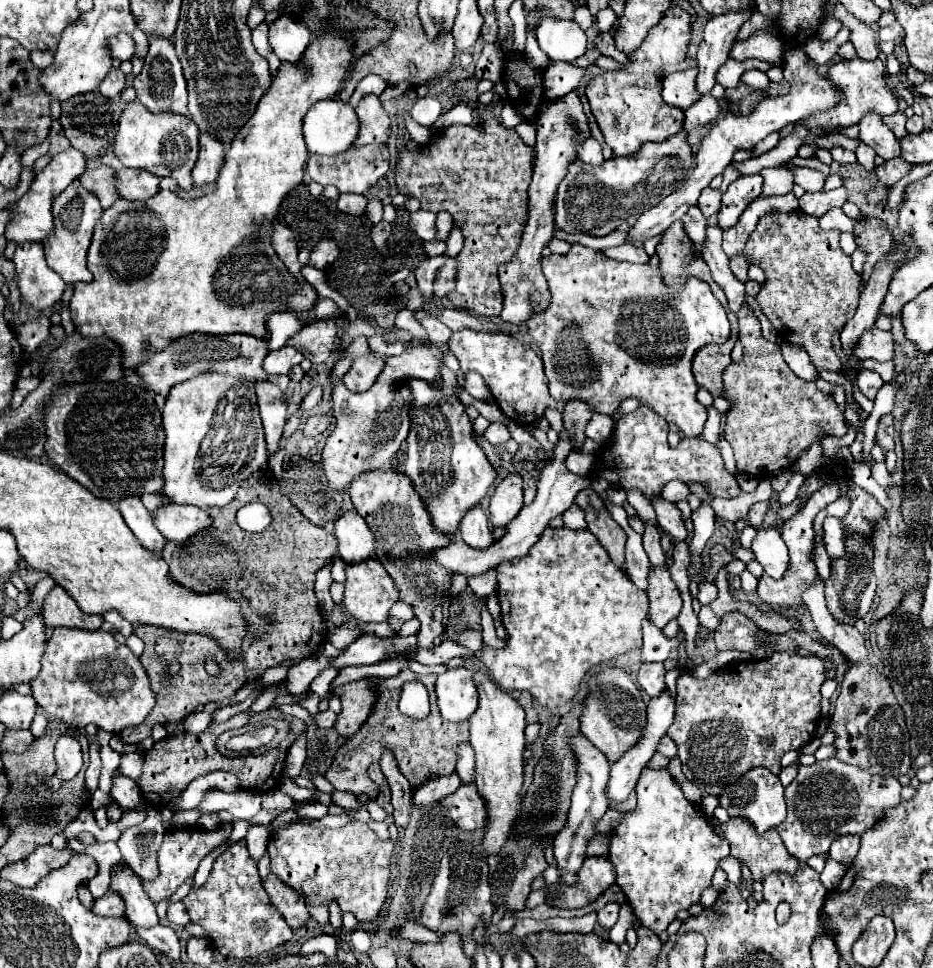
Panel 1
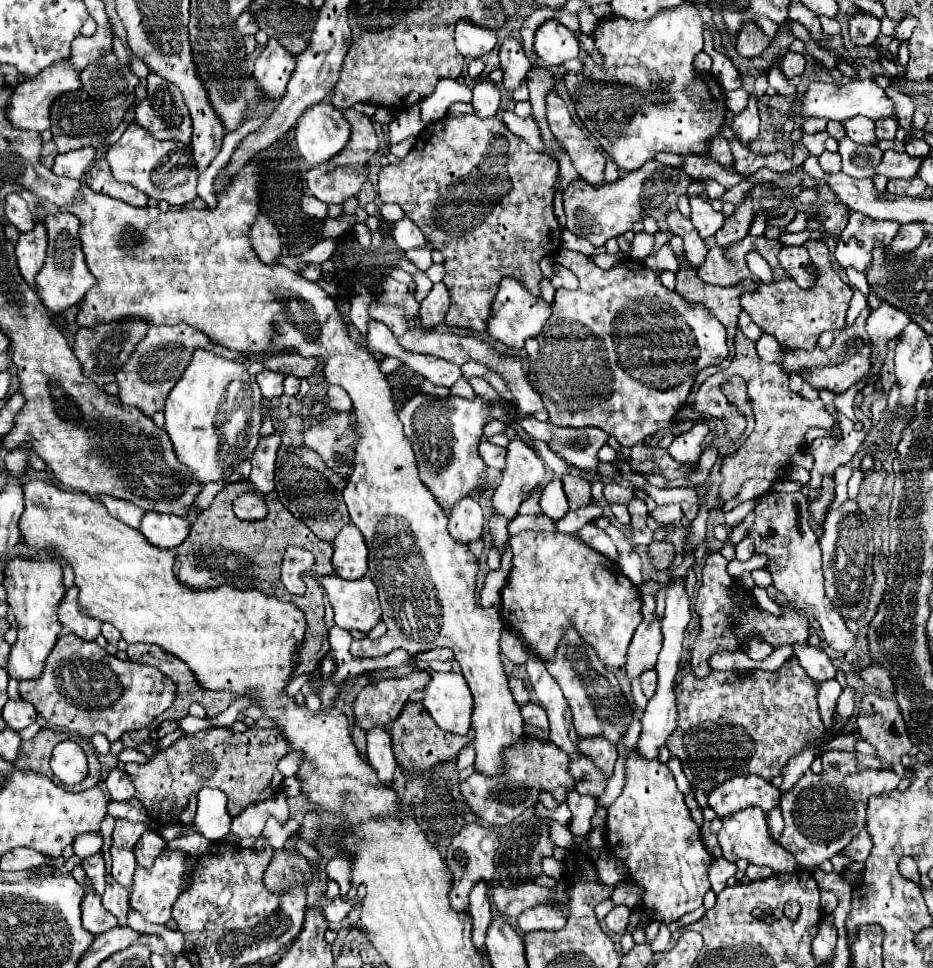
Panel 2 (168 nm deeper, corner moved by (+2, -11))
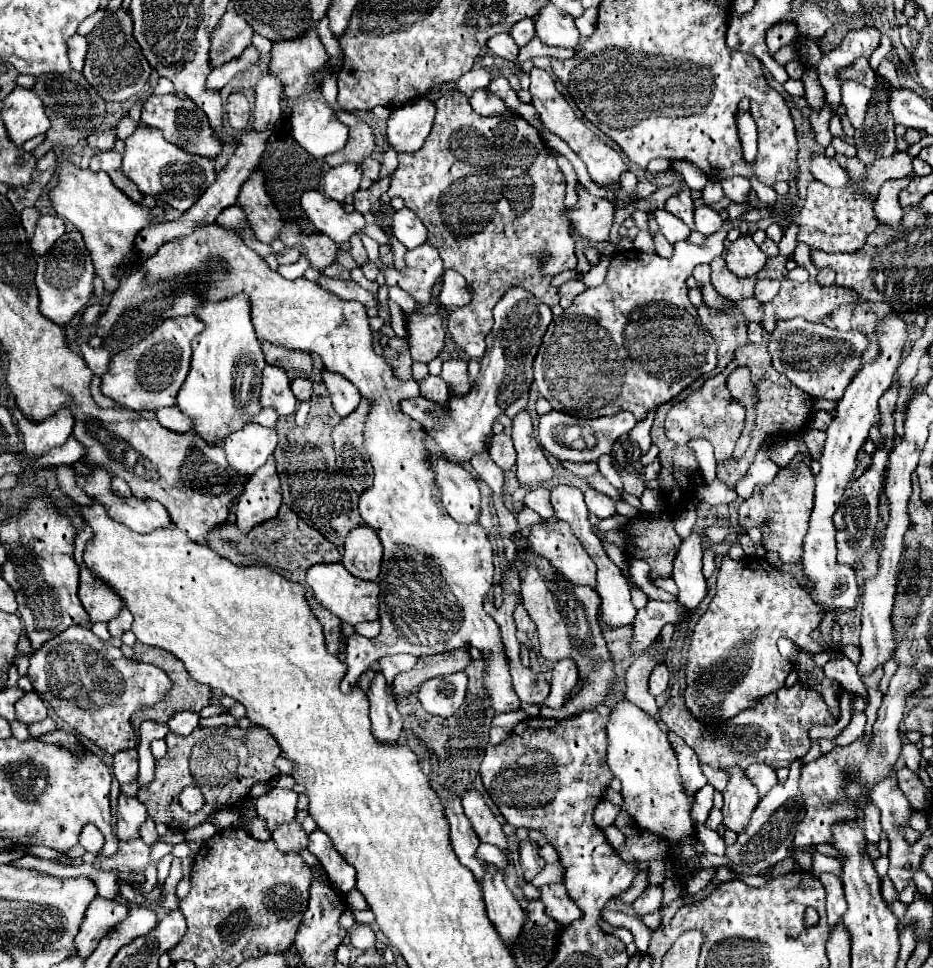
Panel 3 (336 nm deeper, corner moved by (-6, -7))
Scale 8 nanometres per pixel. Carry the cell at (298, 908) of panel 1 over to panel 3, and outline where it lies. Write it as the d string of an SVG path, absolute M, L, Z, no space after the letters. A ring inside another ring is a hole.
M291 820L287 824L279 824L273 830L273 842L281 852L291 852L291 850L301 850L301 846L309 844L307 832L301 828L297 820Z

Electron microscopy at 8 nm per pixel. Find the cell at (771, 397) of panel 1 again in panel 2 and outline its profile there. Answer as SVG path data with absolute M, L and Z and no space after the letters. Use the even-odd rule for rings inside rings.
M741 330L735 334L735 356L731 360L731 366L727 368L727 376L741 376L747 386L747 396L751 400L751 408L755 414L755 430L747 436L743 446L729 456L723 456L723 466L721 466L721 498L727 502L731 500L741 484L751 478L767 478L771 482L785 478L781 470L785 470L791 464L793 454L797 454L803 448L805 434L813 426L821 428L831 428L833 420L831 414L825 410L825 404L821 398L817 400L807 400L789 388L789 378L779 370L779 364L769 364L763 362L761 356L757 354L755 342L745 338Z

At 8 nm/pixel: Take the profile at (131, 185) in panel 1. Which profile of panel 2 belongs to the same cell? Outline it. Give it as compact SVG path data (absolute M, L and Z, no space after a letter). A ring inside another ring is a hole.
M103 158L93 162L91 170L85 176L85 184L91 186L91 190L95 190L97 194L107 194L111 198L123 200L123 202L137 206L137 208L147 206L147 194L143 194L141 190L137 190L131 184L117 182L109 170L109 164Z

